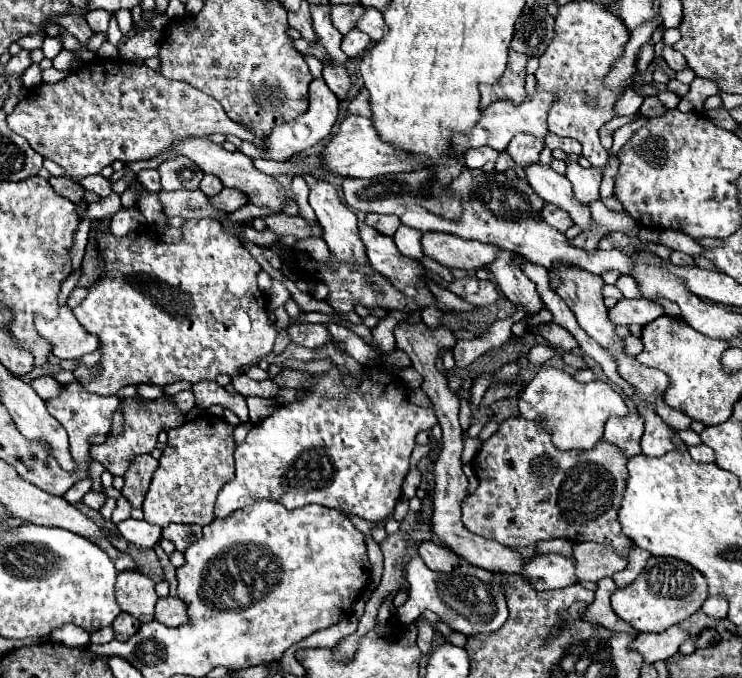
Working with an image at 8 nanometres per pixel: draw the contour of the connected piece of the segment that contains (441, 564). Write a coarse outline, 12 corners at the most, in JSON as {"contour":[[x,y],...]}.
{"contour":[[423,542],[419,554],[435,572],[451,572],[459,556],[435,542]]}

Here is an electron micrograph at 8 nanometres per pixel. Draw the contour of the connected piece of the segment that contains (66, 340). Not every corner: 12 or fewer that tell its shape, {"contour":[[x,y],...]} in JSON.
{"contour":[[69,306],[59,316],[35,318],[37,332],[61,360],[79,358],[99,346]]}

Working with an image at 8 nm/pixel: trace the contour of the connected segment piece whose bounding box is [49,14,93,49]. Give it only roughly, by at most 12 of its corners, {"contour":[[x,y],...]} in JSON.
{"contour":[[54,16],[49,22],[64,27],[83,48],[93,32],[83,16]]}

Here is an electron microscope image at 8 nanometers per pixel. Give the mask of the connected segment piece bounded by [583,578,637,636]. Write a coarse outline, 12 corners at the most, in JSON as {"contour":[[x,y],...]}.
{"contour":[[597,582],[595,600],[583,616],[585,622],[607,630],[637,632],[623,622],[611,608],[615,582]]}

